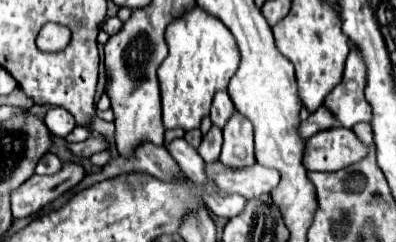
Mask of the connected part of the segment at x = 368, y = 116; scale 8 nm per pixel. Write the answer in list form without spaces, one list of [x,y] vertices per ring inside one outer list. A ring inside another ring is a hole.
[[[356,48],[350,50],[344,78],[334,88],[332,96],[324,106],[334,114],[338,126],[354,128],[360,122],[372,122],[372,108],[364,98],[364,64],[360,64],[360,54]]]

